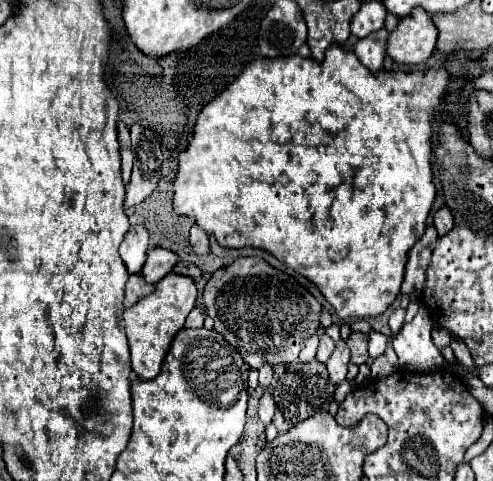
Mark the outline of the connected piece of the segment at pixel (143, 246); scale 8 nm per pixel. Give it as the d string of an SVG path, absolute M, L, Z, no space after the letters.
M138 225L132 227L120 245L120 255L122 261L128 267L128 273L140 273L144 263L146 263L146 253L148 253L148 231L146 227Z

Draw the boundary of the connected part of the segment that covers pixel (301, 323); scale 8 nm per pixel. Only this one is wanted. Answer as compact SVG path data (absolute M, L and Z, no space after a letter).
M240 257L232 265L218 269L204 287L202 303L214 319L214 329L236 347L252 369L260 369L264 363L298 361L304 341L320 331L320 301L294 277L258 257Z

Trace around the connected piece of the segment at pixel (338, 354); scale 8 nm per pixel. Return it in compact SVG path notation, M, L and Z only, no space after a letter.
M340 339L336 343L336 349L332 353L332 357L328 359L326 367L328 367L328 375L330 375L330 381L334 385L340 385L344 379L346 379L346 373L348 373L348 363L350 363L350 351L348 351L348 345L344 339Z

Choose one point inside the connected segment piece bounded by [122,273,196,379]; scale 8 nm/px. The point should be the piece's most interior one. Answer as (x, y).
(151, 324)

